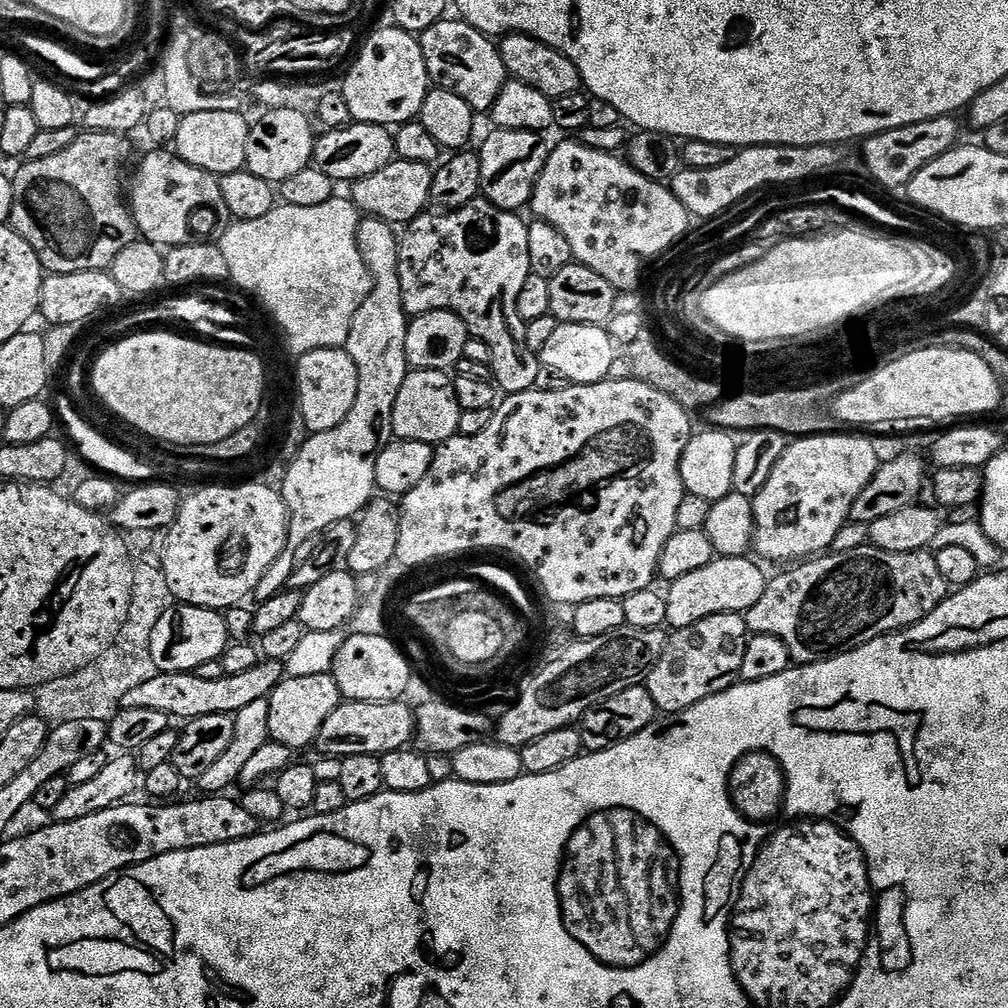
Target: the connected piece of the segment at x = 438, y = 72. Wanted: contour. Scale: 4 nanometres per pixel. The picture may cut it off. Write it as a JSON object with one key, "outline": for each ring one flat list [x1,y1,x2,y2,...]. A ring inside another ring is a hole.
{"outline":[[445,18,430,26,419,37,426,58,429,77,439,87,450,90,462,98,477,114,491,113,494,102,510,77,500,57,500,49,495,39,470,26,464,19]]}

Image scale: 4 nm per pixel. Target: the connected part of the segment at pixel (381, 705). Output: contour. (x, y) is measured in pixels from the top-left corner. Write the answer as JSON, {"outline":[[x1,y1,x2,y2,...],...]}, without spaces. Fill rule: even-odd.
{"outline":[[403,699,390,702,342,702,322,726,318,737,319,755,343,758,354,754,370,754,382,757,387,752,409,747,416,735,416,714,413,705,404,703]]}

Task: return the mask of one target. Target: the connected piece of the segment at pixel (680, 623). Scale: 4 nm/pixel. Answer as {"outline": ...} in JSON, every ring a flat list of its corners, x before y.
{"outline":[[722,556,713,558,706,566,702,566,702,570,693,570,691,574,682,574,682,578,671,581,667,585,668,592,666,591,667,627,675,630,694,626,694,622,702,622,702,618,710,618,714,614,730,614,731,612,743,614,748,612,750,606,754,606,754,602,758,602,758,598,762,598,769,581,769,577,764,576,764,572,759,566,761,567,755,559,748,556]]}

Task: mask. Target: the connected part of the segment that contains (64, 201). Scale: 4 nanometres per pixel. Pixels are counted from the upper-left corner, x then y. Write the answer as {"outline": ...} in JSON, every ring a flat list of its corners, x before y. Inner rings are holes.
{"outline":[[81,131,74,146,51,158,28,160,12,176,14,210,11,227,38,254,40,263,49,273,103,272,111,269,114,258,137,239,136,224,129,205,120,197,120,171,128,160,128,143,123,136,105,132]]}

